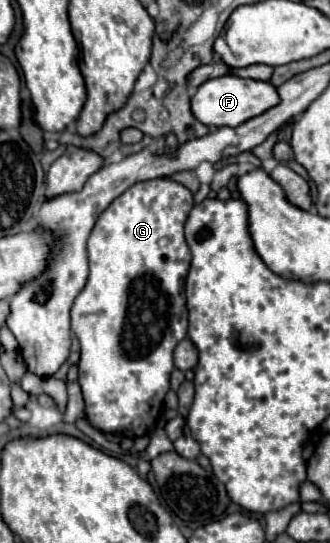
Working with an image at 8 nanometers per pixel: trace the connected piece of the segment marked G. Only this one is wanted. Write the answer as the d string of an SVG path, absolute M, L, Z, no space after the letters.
M169 179L141 181L99 215L89 235L89 279L73 303L71 329L81 343L79 385L85 401L85 421L97 431L135 439L155 427L163 409L169 375L175 369L173 349L187 335L185 277L191 265L191 251L183 237L183 225L191 207L193 193L181 183Z

